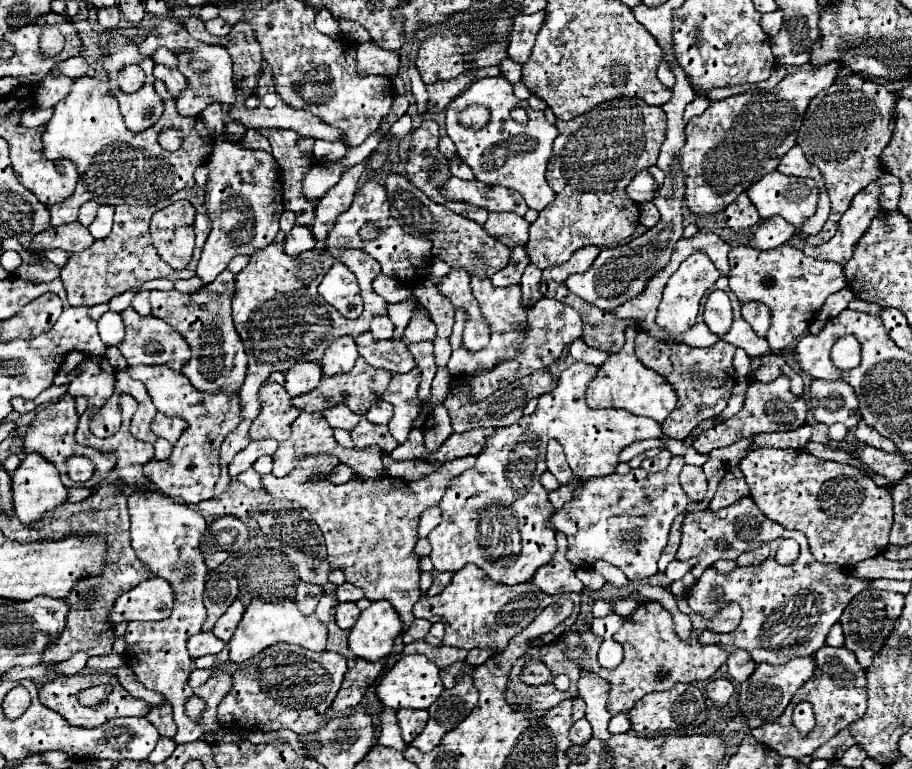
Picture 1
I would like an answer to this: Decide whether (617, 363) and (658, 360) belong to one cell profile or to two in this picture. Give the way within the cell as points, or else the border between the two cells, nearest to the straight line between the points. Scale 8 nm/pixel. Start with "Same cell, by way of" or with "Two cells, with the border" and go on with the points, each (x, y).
Two cells, with the border (639, 330), (635, 345), (635, 353), (638, 360), (646, 368), (663, 376), (672, 384), (677, 394), (676, 409), (661, 425)

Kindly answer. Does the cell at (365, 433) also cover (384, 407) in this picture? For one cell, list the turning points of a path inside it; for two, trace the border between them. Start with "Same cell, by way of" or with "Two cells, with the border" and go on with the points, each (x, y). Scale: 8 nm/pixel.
Two cells, with the border (363, 419), (368, 420), (368, 422), (372, 424), (387, 425)

